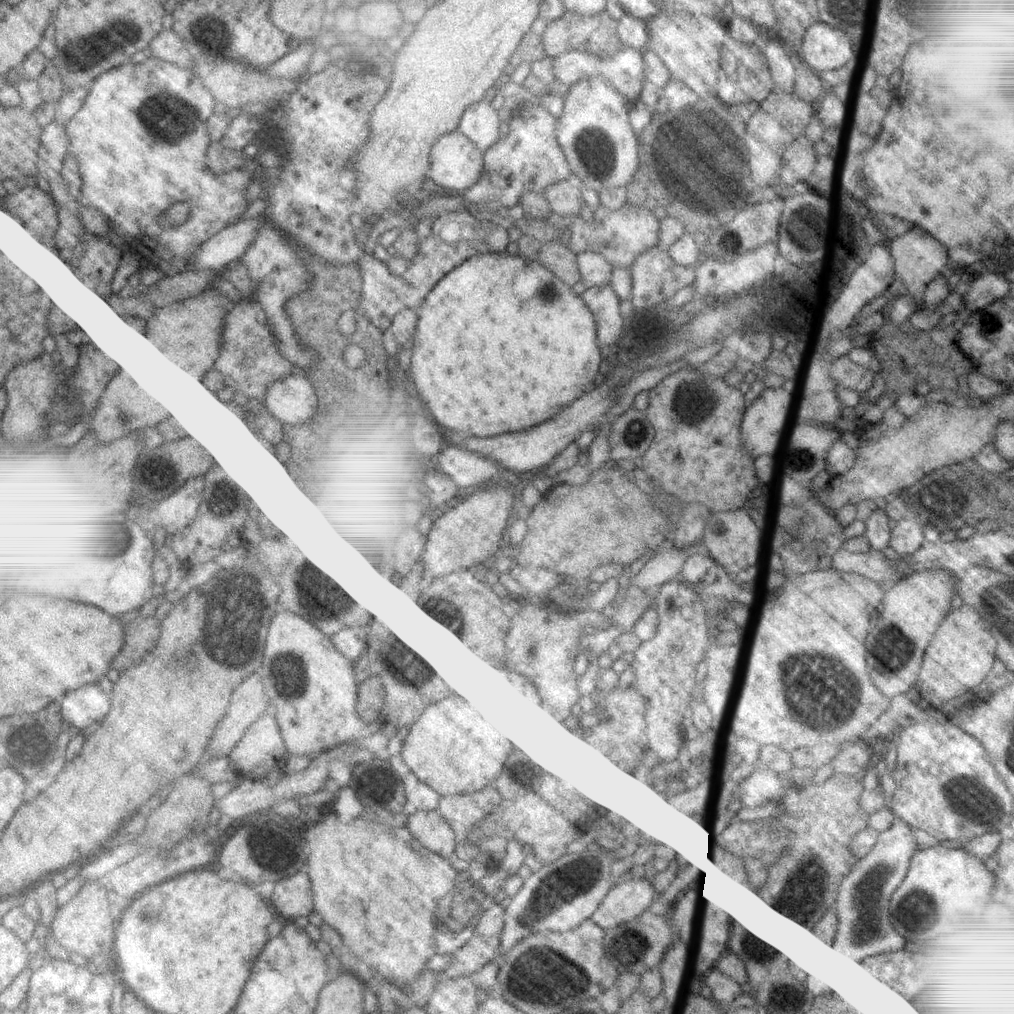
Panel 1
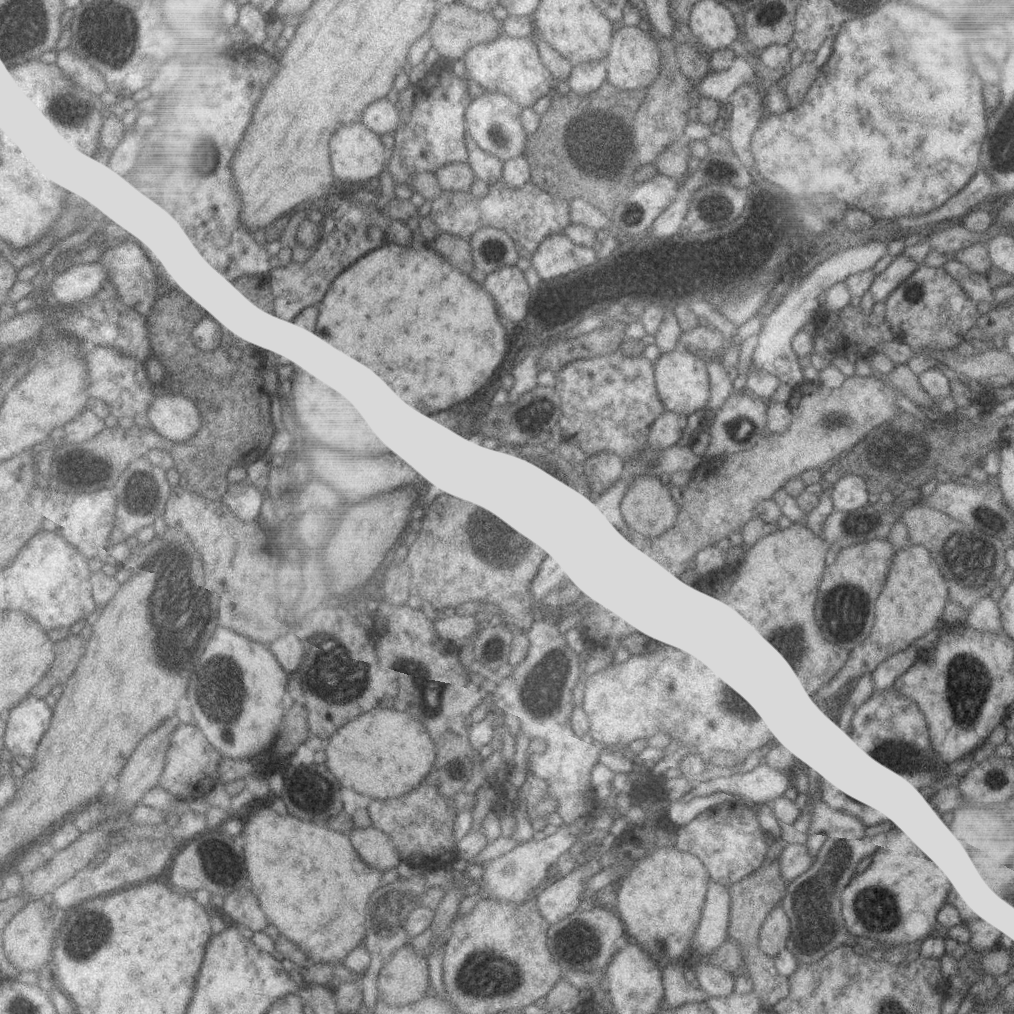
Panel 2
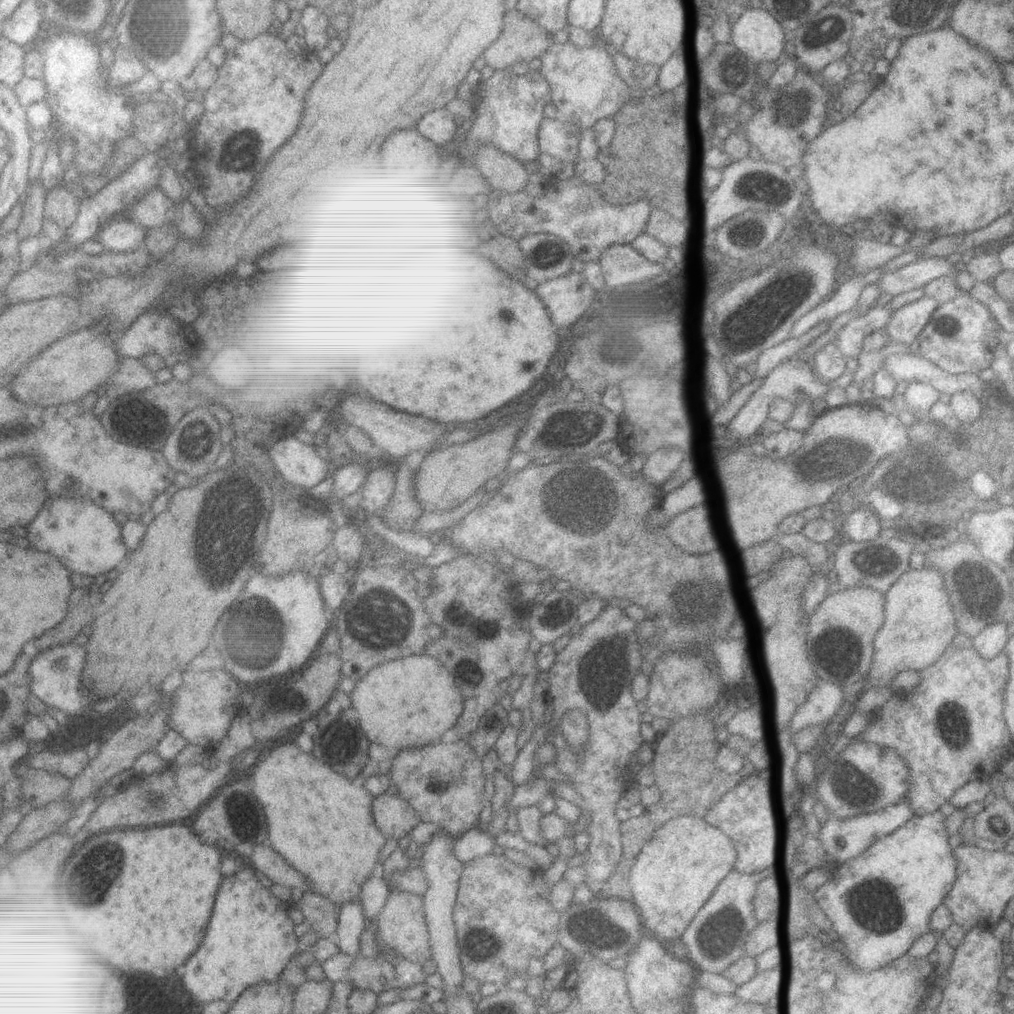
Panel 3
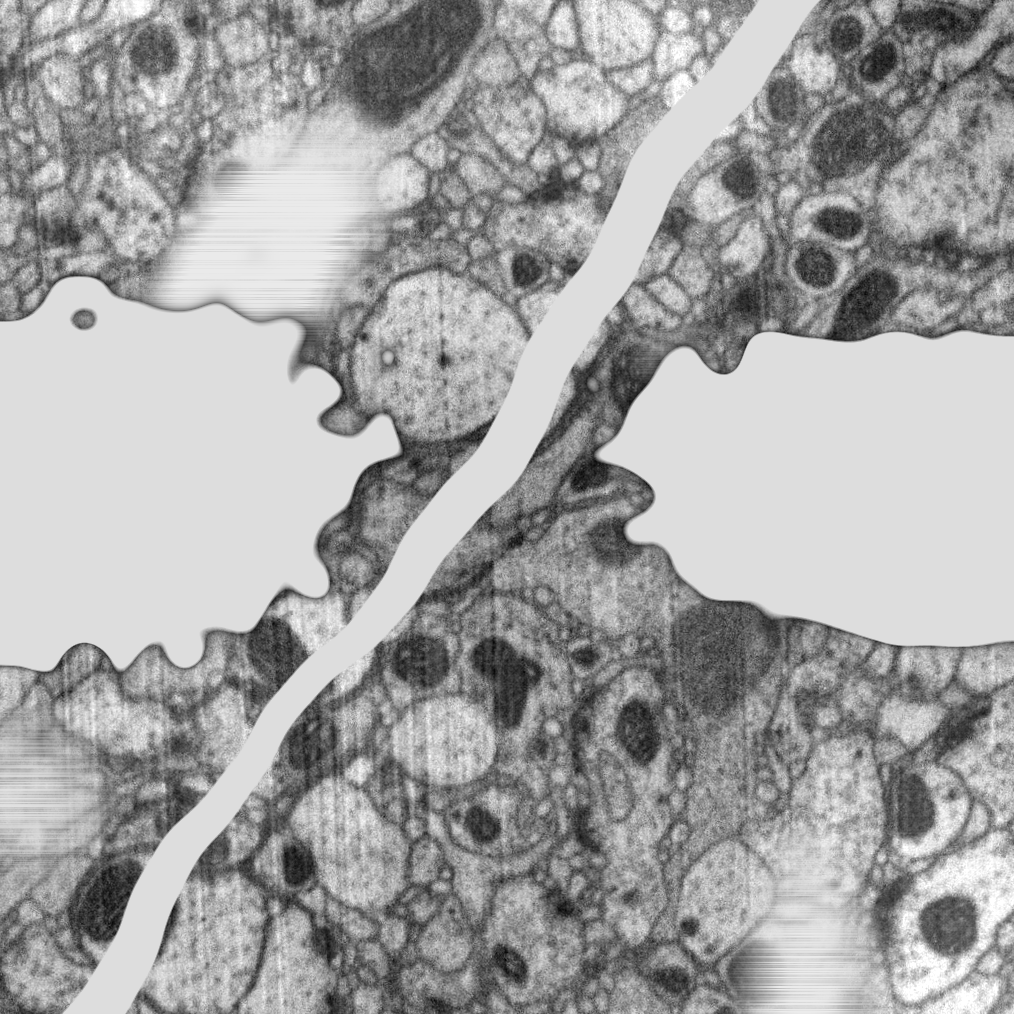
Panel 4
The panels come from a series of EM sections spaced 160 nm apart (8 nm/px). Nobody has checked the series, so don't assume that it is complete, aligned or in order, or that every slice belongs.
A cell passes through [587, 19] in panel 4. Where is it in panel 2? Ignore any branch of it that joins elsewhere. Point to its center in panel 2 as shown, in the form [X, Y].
[567, 19]

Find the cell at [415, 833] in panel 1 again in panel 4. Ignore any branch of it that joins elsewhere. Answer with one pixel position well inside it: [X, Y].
[426, 862]

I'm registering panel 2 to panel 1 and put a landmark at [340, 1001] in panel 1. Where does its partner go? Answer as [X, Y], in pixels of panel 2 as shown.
[290, 1003]

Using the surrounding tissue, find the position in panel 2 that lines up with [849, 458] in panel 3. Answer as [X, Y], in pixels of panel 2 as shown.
[833, 431]

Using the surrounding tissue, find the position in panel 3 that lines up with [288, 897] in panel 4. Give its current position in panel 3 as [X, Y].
[238, 857]

